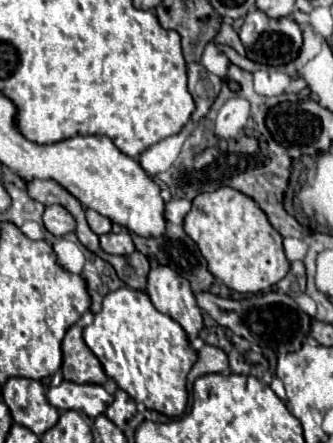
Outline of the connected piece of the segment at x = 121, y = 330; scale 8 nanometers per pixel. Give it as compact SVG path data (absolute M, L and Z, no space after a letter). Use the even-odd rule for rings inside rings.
M128 286L108 292L102 310L94 314L94 322L84 328L84 342L100 360L108 378L136 402L170 418L184 414L188 402L186 374L196 362L196 354L192 352L182 326L158 312L146 292Z

